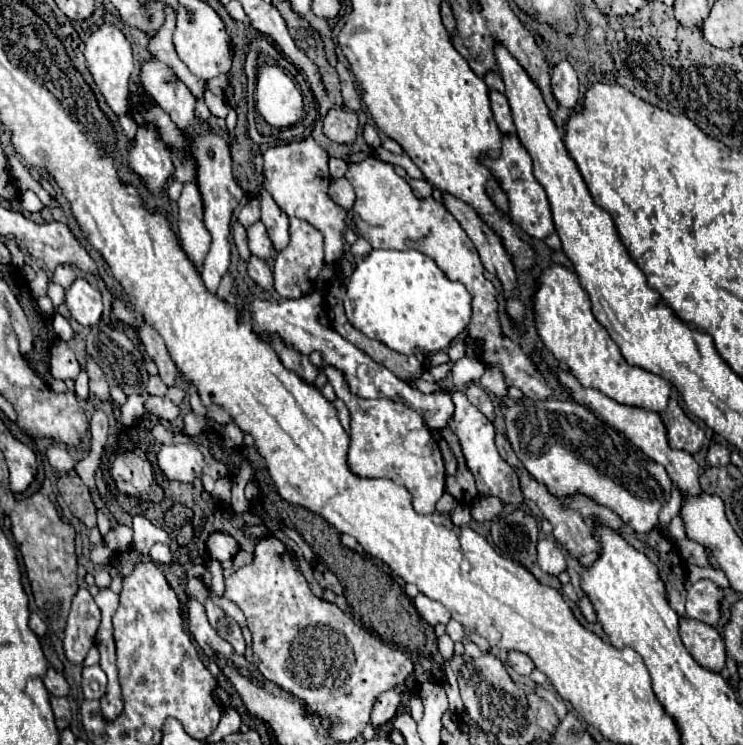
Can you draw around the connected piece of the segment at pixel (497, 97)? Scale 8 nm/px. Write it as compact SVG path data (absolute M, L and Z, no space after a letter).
M490 90L490 106L492 106L492 112L494 112L494 118L498 122L498 128L502 132L510 132L510 134L516 134L516 128L514 128L514 122L512 122L512 112L510 112L510 106L508 106L508 100L502 92L496 92L496 90Z

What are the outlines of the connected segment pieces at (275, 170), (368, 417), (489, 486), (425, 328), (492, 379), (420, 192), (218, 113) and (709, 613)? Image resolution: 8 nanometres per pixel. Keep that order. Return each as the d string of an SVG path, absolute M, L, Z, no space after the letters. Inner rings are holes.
M312 136L300 142L274 146L264 152L264 188L272 194L274 202L288 216L312 222L312 226L316 226L324 234L326 262L336 264L342 256L342 232L346 228L346 210L328 196L328 184L328 154L314 142Z
M324 366L324 374L328 382L334 386L338 398L342 398L352 416L350 428L350 452L348 464L350 470L364 476L364 478L390 478L396 484L408 488L412 494L412 502L416 512L432 514L436 502L444 494L444 460L436 440L432 438L430 430L426 428L420 414L416 414L406 404L392 402L388 398L366 400L354 396L338 368ZM384 416L398 416L398 424Z
M450 390L450 398L454 402L454 424L456 424L456 436L460 438L462 444L462 452L466 456L466 464L472 470L474 478L476 478L476 486L480 494L496 494L504 504L520 504L522 502L522 494L520 494L520 486L518 486L518 478L516 472L512 470L512 466L508 466L494 444L494 426L492 422L488 422L488 418L484 418L484 414L480 414L480 410L476 410L476 406L472 406L466 398L464 392L460 390Z
M372 250L354 270L348 292L344 300L344 308L352 326L364 332L368 338L376 338L384 342L388 348L402 354L432 354L450 346L450 342L462 334L472 318L470 294L460 282L452 282L444 276L444 272L432 262L432 258L420 254L418 250Z
M486 368L484 376L480 378L480 384L482 384L482 388L486 388L488 392L494 392L498 398L504 398L504 396L506 396L508 384L504 382L504 376L500 374L500 370Z
M410 180L410 186L418 198L428 198L432 194L432 186L426 180Z
M209 90L204 92L203 99L211 114L216 117L225 119L231 110L230 105L227 103L223 96L217 96Z
M698 580L686 594L686 618L714 626L720 618L720 600L724 592L712 580Z

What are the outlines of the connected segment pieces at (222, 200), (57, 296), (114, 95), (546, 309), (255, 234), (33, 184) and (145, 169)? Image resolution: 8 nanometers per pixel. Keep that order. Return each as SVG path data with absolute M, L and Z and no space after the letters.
M198 118L192 130L196 130L196 138L192 140L192 154L196 154L196 162L198 162L198 188L204 200L204 224L212 234L212 246L204 260L202 280L210 292L216 292L222 274L230 266L230 220L234 208L244 198L244 190L240 188L240 184L232 174L232 158L230 158L228 144L218 134L210 132L210 128L204 126Z
M49 282L47 294L52 300L54 306L54 314L59 314L57 308L65 299L65 289L54 282Z
M104 22L100 24L92 34L90 38L86 40L86 50L84 50L84 56L86 56L86 64L88 64L88 70L92 72L94 76L94 82L96 86L100 88L102 96L106 98L108 106L120 116L124 112L128 112L126 108L126 98L128 98L128 80L134 72L134 58L132 58L132 48L130 48L130 42L126 40L124 32L118 30L114 24L110 22Z
M558 264L540 272L536 276L536 292L532 296L532 304L536 330L544 346L570 368L570 372L582 386L598 388L608 398L620 404L640 406L654 412L662 412L666 408L672 390L670 382L644 368L630 366L624 360L616 342L592 314L590 296L580 286L576 272Z
M260 220L254 222L254 224L246 230L246 234L248 234L250 252L252 252L254 256L262 258L262 260L268 260L268 258L270 258L270 252L272 252L272 242L270 242L270 238L268 238L268 234L266 234L264 224L262 224Z
M6 156L6 160L8 160L8 170L12 172L10 176L14 178L14 182L16 182L16 186L20 190L32 190L32 192L36 192L36 196L42 200L44 206L58 208L58 202L48 196L48 192L30 176L30 172L26 170L26 166L16 156Z
M138 126L136 146L130 152L130 166L138 176L142 176L152 192L160 192L162 184L172 176L170 148L162 142L154 126Z

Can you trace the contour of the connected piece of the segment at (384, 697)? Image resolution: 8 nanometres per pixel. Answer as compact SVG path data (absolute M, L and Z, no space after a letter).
M391 689L384 694L380 694L380 698L376 700L374 704L374 710L372 710L372 720L370 724L374 728L380 728L380 726L388 726L390 720L396 716L400 708L400 694Z

